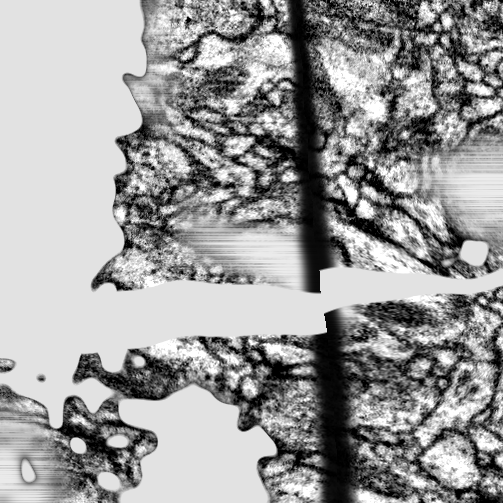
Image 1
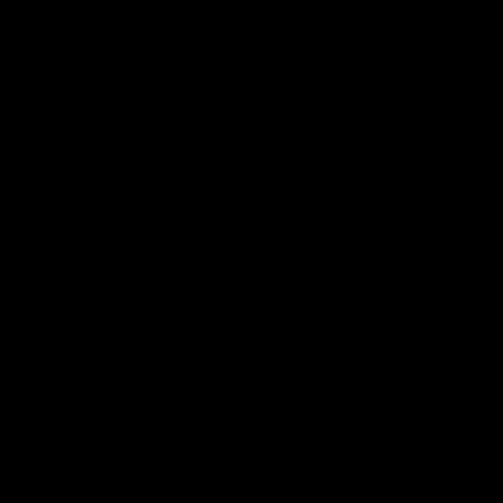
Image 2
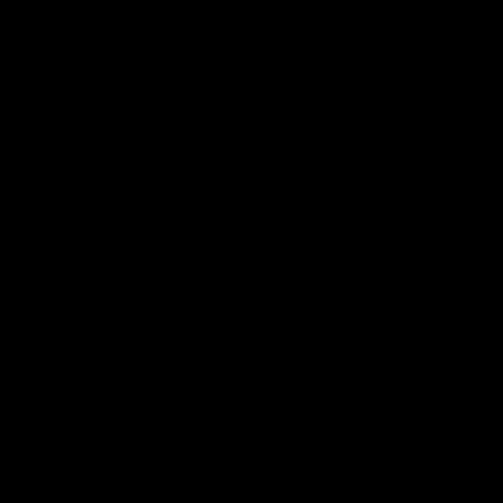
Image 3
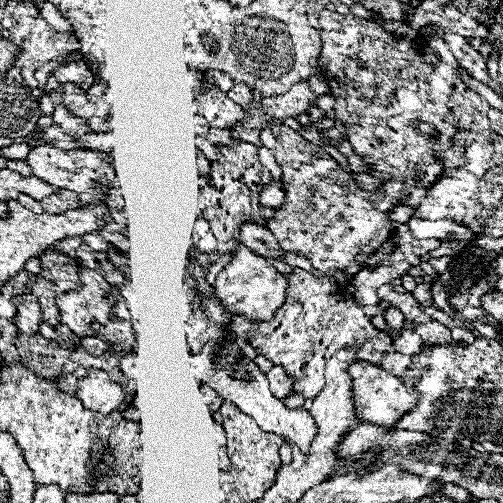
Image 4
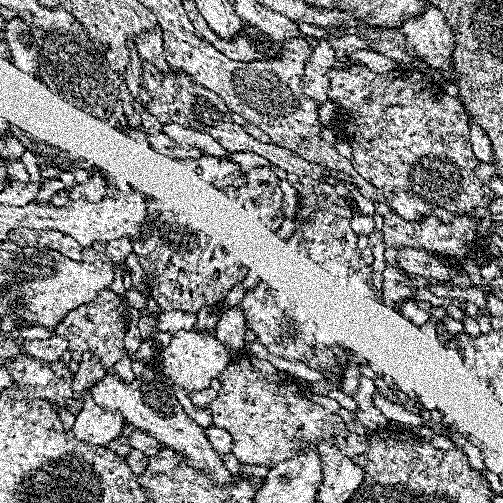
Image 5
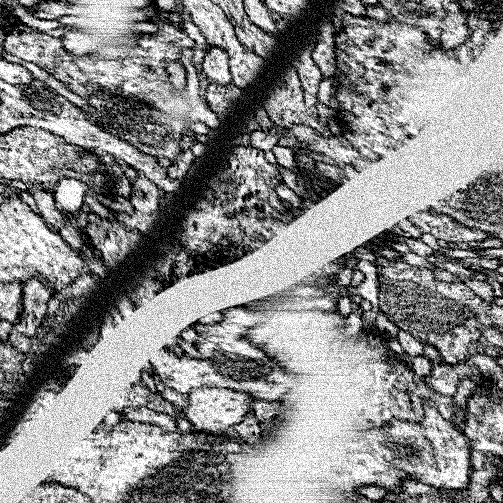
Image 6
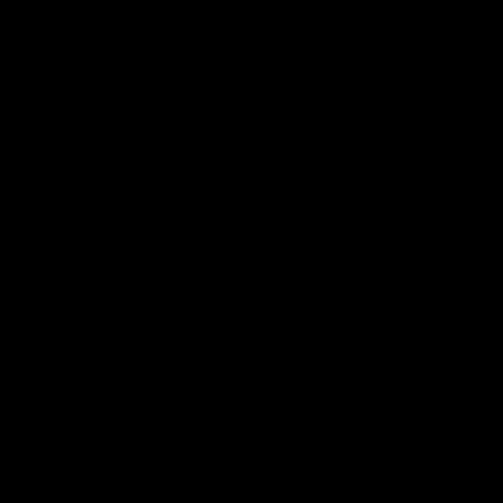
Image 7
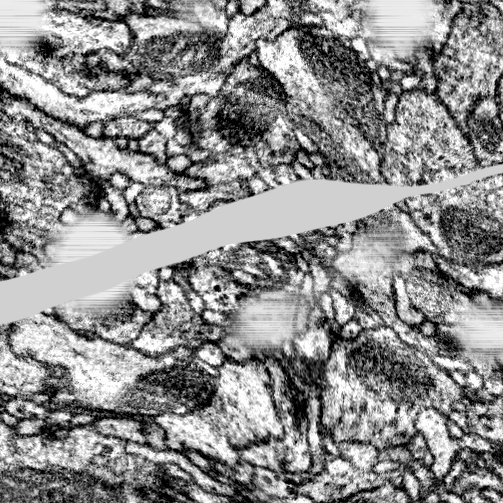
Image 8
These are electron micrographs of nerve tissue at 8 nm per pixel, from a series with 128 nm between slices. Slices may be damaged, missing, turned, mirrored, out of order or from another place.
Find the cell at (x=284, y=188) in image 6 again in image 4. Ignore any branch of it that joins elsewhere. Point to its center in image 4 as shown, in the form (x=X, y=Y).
(x=265, y=158)

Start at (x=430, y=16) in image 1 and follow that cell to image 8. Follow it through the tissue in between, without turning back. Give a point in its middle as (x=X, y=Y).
(x=466, y=215)

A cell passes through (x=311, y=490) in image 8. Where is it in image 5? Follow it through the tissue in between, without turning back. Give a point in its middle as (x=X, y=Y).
(x=265, y=408)

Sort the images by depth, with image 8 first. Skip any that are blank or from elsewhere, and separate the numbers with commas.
8, 6, 5, 4, 1

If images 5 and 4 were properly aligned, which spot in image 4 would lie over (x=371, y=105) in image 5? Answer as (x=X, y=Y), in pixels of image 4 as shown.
(x=367, y=60)

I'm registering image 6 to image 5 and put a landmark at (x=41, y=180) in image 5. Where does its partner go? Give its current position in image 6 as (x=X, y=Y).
(x=132, y=167)

